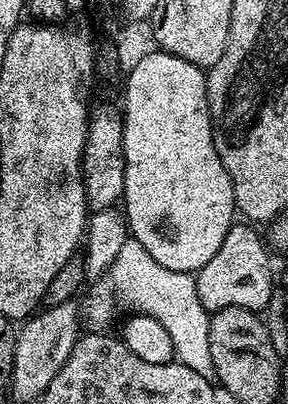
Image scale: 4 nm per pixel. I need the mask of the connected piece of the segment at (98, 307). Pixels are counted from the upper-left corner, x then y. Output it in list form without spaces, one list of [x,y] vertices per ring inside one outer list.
[[[128,239],[119,250],[115,263],[104,277],[92,282],[93,290],[86,292],[83,313],[94,321],[94,326],[105,327],[117,309],[117,297],[133,313],[151,315],[151,319],[159,319],[163,323],[167,335],[173,340],[173,351],[176,360],[191,367],[191,371],[199,371],[203,379],[213,381],[215,367],[211,363],[211,339],[209,338],[209,310],[203,307],[197,290],[197,278],[192,273],[171,271],[159,263],[159,259],[151,256],[151,251],[143,247],[143,243]]]

